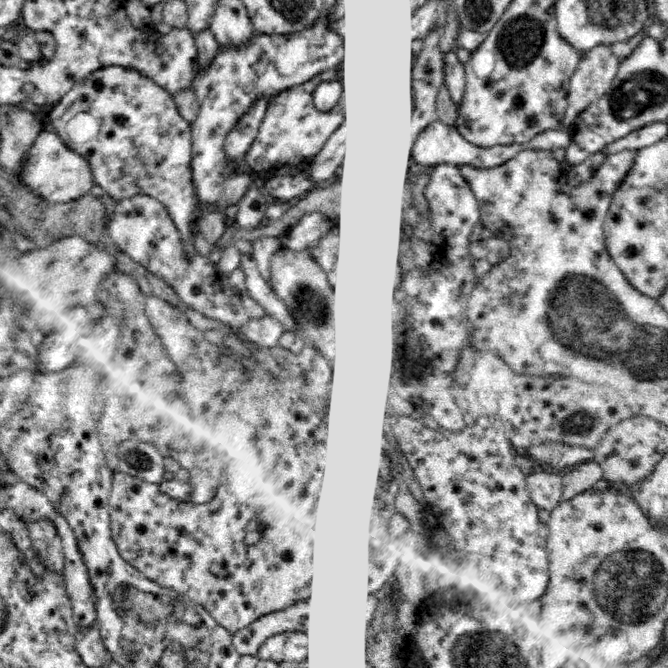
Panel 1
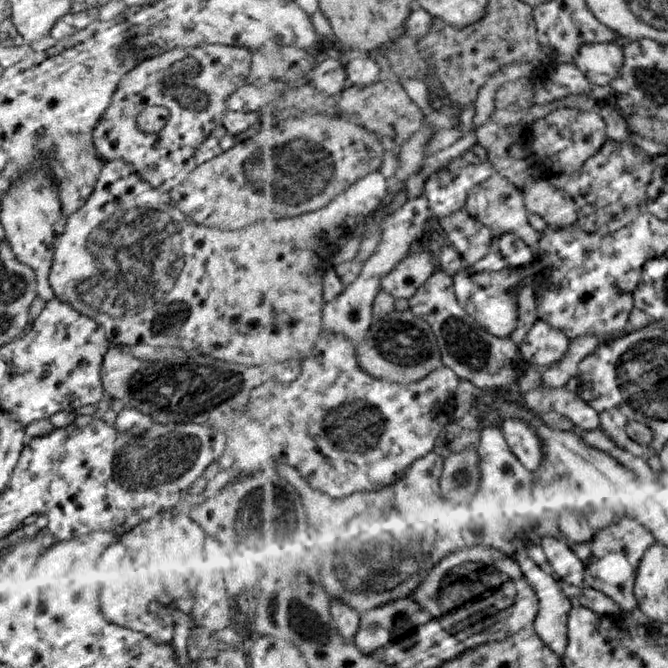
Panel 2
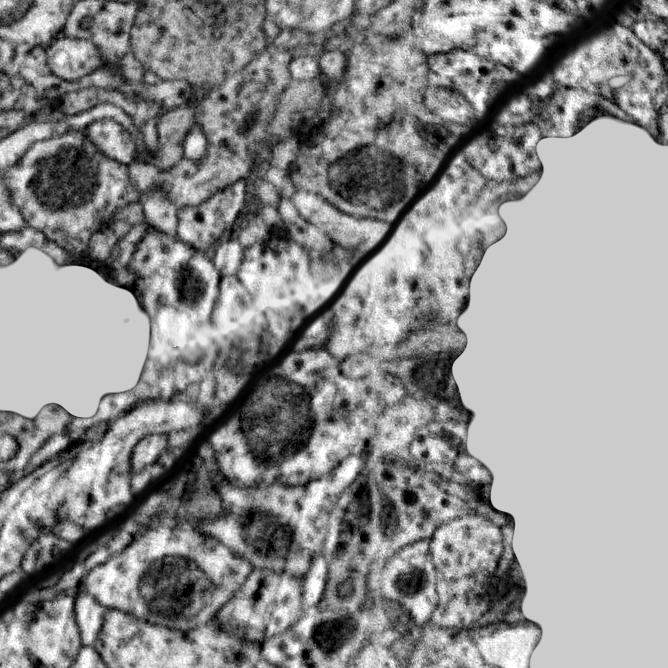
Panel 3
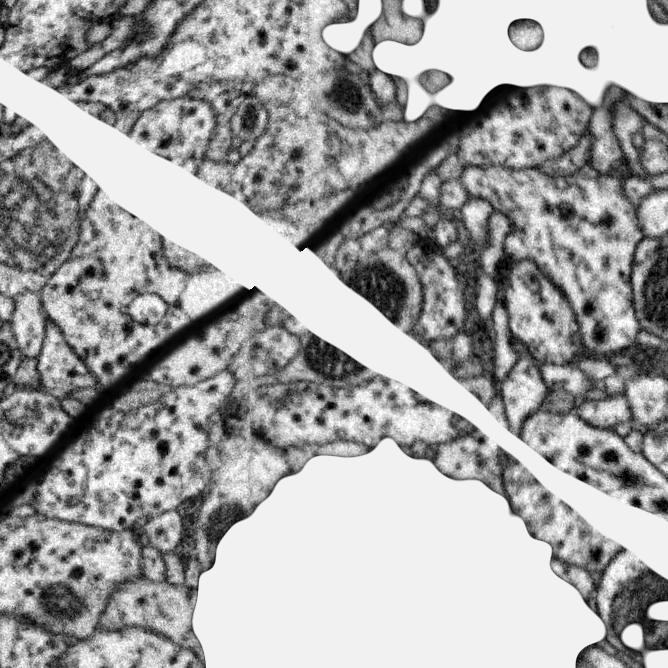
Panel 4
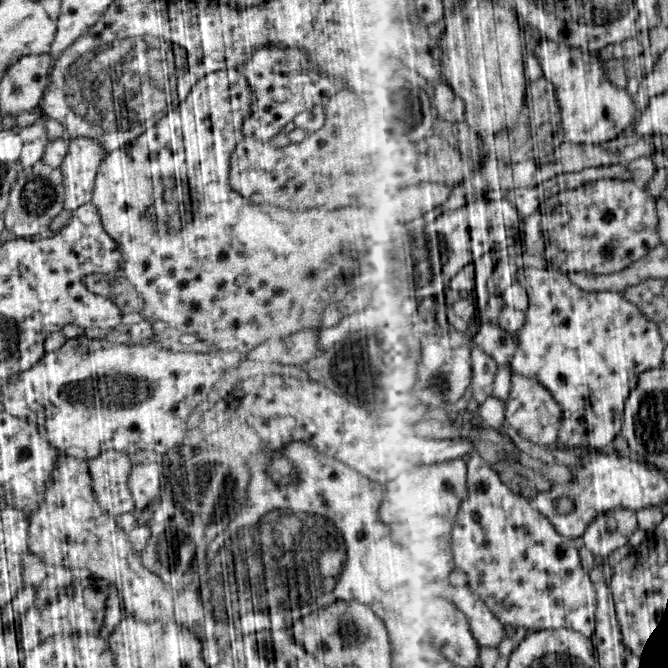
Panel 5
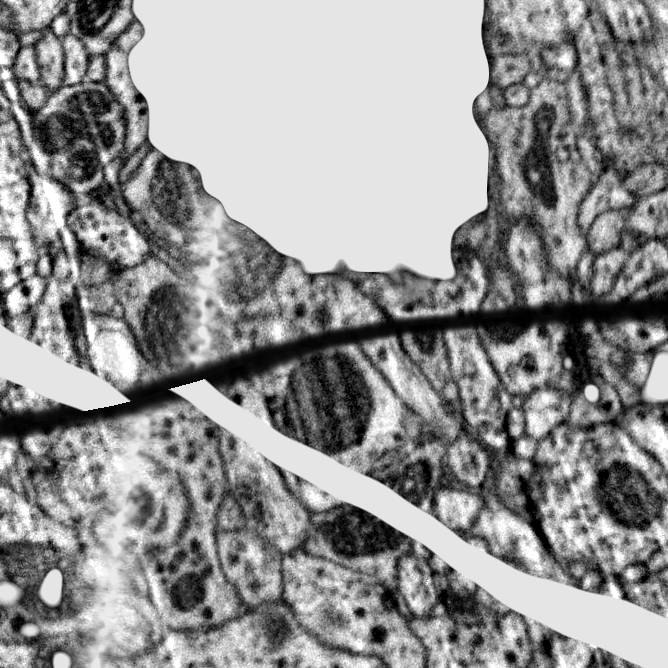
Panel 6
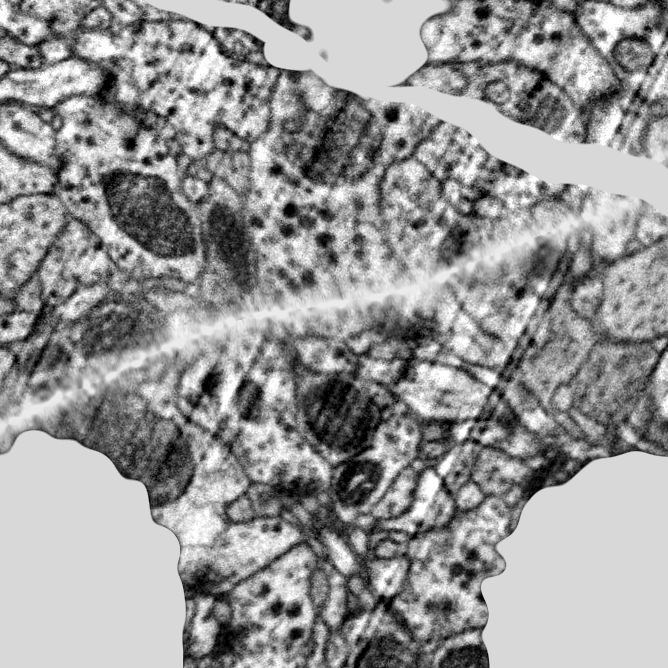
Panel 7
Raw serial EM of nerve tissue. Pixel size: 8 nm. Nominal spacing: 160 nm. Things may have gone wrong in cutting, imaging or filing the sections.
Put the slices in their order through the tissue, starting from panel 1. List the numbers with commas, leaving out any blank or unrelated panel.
1, 4, 5, 7, 2, 3, 6

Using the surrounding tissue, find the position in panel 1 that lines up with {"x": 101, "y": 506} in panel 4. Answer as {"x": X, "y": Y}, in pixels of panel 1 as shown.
{"x": 528, "y": 540}

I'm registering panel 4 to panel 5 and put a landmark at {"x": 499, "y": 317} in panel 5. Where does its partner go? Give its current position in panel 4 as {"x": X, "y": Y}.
{"x": 485, "y": 225}

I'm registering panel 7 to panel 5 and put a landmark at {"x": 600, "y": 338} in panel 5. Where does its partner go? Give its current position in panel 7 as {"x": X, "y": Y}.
{"x": 487, "y": 569}

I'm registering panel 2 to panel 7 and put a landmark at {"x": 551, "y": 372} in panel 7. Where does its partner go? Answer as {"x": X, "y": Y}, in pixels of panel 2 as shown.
{"x": 410, "y": 133}

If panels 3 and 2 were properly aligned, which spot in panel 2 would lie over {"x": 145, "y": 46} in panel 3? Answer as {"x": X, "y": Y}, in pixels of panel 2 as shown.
{"x": 528, "y": 43}

